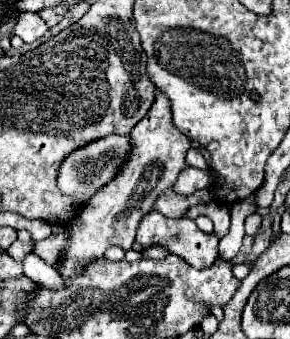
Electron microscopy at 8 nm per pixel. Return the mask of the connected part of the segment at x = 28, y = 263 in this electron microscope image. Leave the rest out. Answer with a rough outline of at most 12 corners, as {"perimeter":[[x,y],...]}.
{"perimeter":[[35,253],[23,259],[23,271],[35,283],[59,289],[59,271]]}

